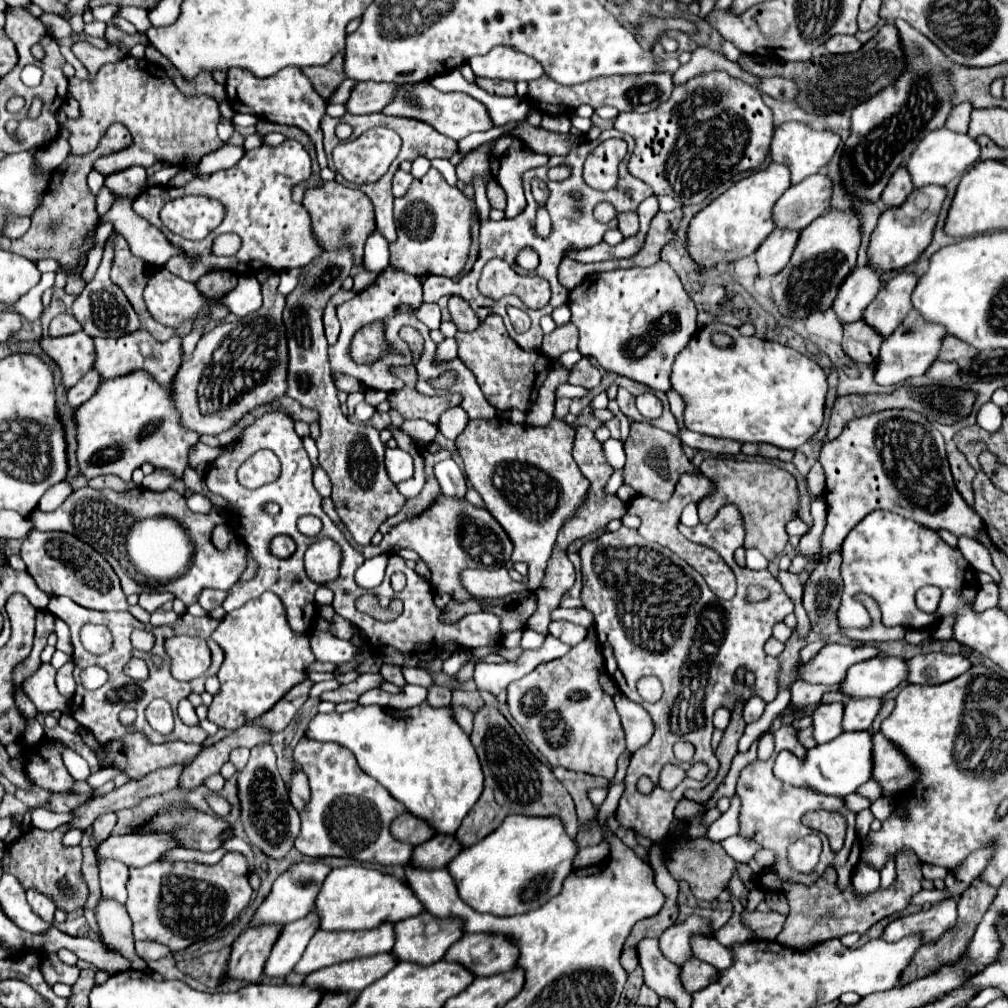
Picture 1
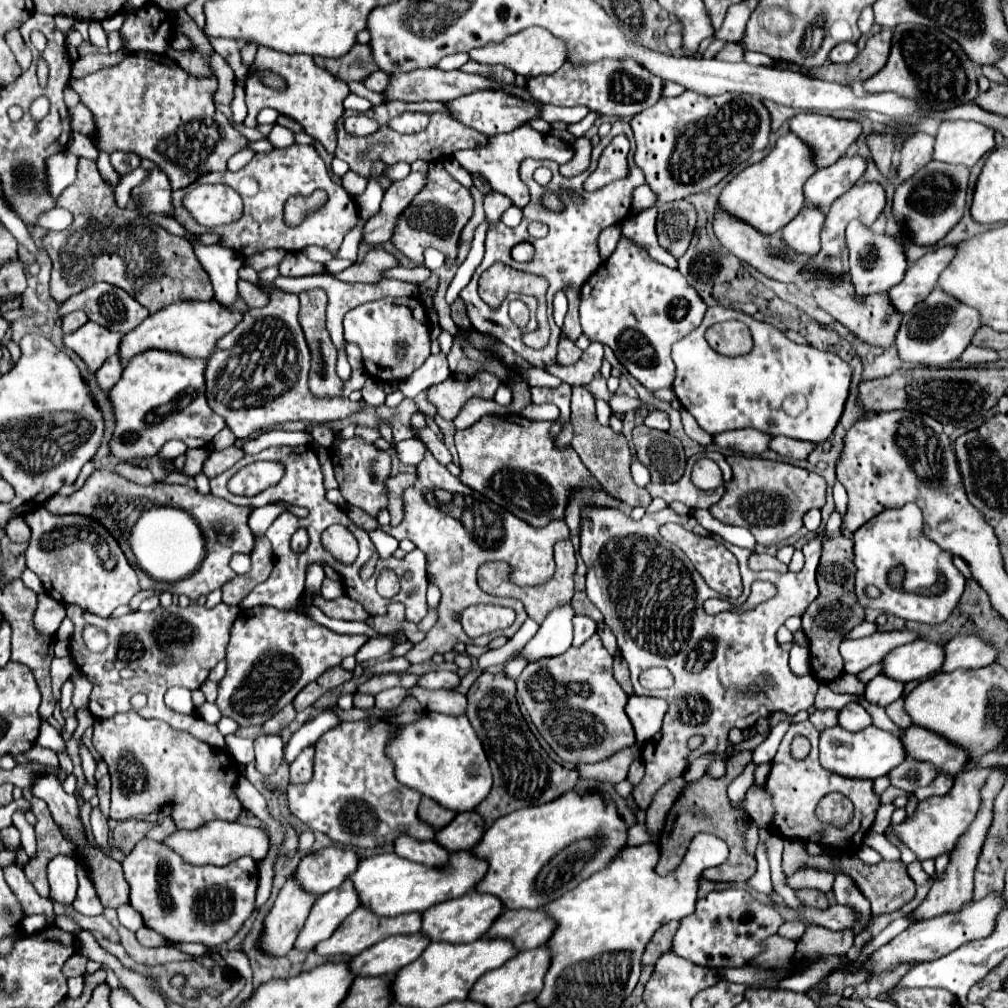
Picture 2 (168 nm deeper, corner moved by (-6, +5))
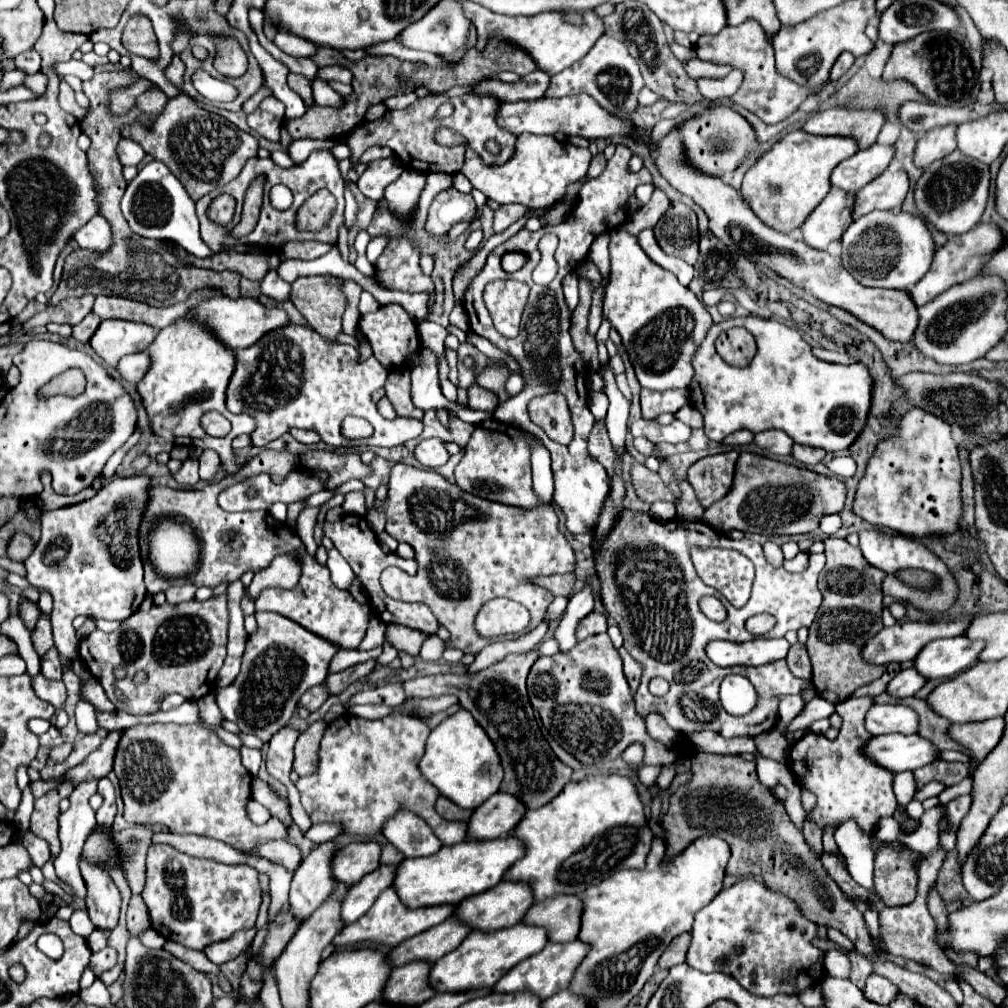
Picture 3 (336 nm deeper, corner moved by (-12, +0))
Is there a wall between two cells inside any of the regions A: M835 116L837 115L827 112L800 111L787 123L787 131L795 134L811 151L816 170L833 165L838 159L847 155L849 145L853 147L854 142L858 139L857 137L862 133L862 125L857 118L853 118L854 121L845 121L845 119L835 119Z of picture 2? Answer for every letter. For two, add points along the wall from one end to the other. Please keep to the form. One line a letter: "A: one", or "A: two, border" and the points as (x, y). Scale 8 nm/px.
A: one

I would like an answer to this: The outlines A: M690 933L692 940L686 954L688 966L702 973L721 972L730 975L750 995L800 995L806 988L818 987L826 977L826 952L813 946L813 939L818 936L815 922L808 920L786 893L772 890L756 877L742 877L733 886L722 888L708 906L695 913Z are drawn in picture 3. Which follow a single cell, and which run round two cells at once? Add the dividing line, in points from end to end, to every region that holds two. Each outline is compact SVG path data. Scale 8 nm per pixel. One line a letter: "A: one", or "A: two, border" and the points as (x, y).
A: one

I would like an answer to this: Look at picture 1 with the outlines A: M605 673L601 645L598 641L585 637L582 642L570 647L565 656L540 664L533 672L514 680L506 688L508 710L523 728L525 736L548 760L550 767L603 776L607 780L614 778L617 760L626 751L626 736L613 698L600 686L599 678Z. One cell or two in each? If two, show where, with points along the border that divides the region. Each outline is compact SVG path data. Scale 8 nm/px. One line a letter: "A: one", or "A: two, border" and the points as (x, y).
A: one

